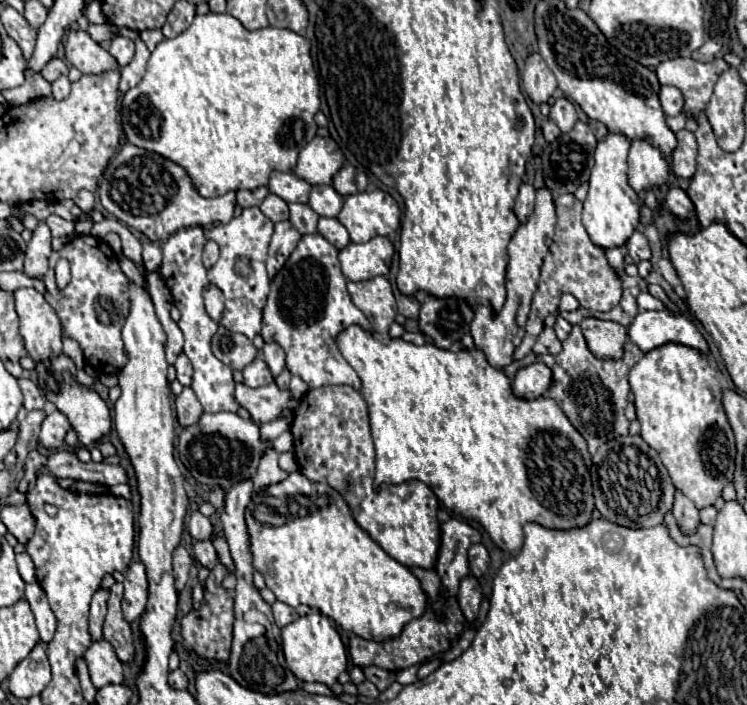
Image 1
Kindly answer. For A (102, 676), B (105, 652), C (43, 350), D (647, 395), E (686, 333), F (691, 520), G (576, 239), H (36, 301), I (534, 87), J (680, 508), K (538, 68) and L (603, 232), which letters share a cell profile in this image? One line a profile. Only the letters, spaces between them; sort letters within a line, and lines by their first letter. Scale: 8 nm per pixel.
A B
C H
D
E
F J
G
I K
L

